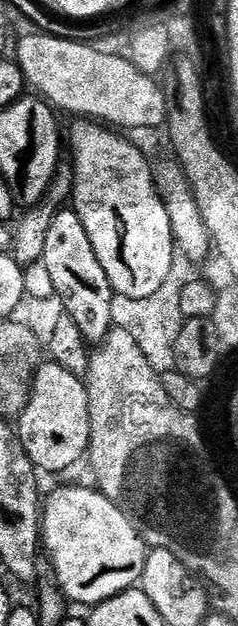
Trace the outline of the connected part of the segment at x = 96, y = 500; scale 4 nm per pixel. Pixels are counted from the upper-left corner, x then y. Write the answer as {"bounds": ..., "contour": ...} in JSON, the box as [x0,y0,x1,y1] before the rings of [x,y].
{"bounds":[41,485,149,607],"contour":[[[67,485],[64,489],[55,489],[46,494],[45,504],[41,509],[41,541],[45,553],[55,560],[55,577],[59,580],[58,588],[68,602],[76,601],[79,605],[94,607],[126,589],[134,589],[142,582],[145,559],[149,545],[143,542],[144,534],[134,521],[124,515],[98,488],[82,489],[79,485]]]}

